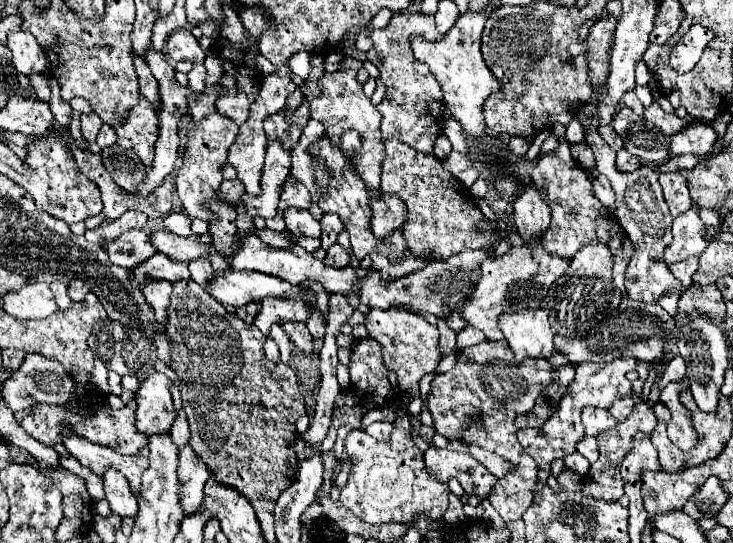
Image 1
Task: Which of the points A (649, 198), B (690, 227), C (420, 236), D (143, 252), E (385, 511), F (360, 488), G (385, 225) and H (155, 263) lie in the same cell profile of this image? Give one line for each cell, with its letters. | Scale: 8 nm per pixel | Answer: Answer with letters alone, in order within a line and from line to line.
A
B
C
D
E F
G
H

